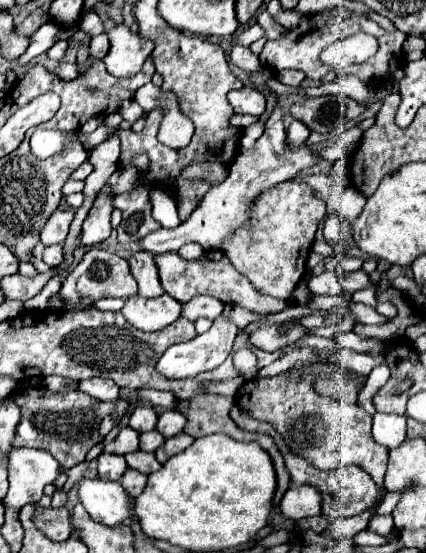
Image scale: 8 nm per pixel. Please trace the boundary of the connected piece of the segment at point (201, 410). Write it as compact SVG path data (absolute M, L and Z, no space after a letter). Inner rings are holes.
M196 395L190 399L182 399L176 409L188 419L184 431L188 431L192 437L210 435L218 431L228 433L230 437L240 441L252 441L252 437L258 437L258 433L240 431L238 425L230 419L232 401L232 397L222 395Z

